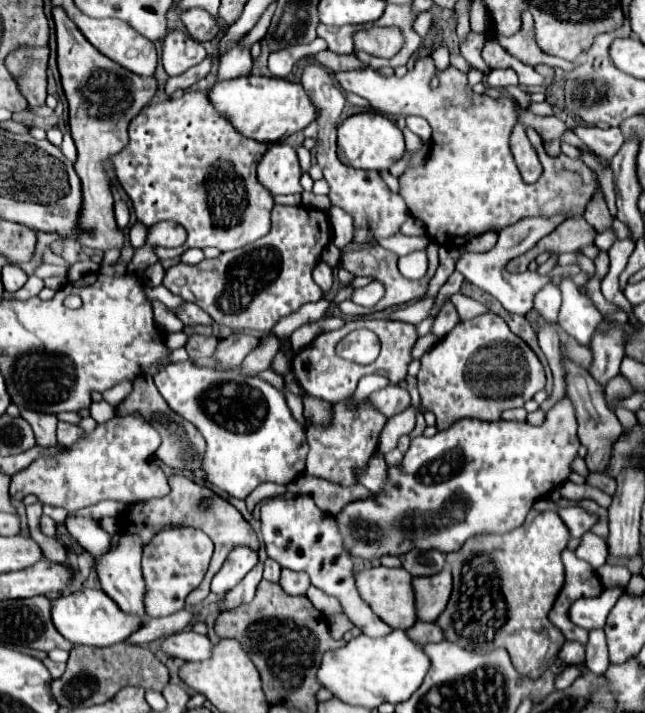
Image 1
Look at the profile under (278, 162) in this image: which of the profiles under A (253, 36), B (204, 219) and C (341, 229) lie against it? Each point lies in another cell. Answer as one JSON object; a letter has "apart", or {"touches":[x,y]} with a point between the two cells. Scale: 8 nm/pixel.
{"A":"apart","B":{"touches":[258,177]},"C":"apart"}

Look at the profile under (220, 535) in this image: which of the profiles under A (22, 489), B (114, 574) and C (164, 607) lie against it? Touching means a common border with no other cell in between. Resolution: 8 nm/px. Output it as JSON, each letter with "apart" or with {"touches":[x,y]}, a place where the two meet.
{"A":{"touches":[156,497]},"B":{"touches":[133,533]},"C":{"touches":[208,538]}}

